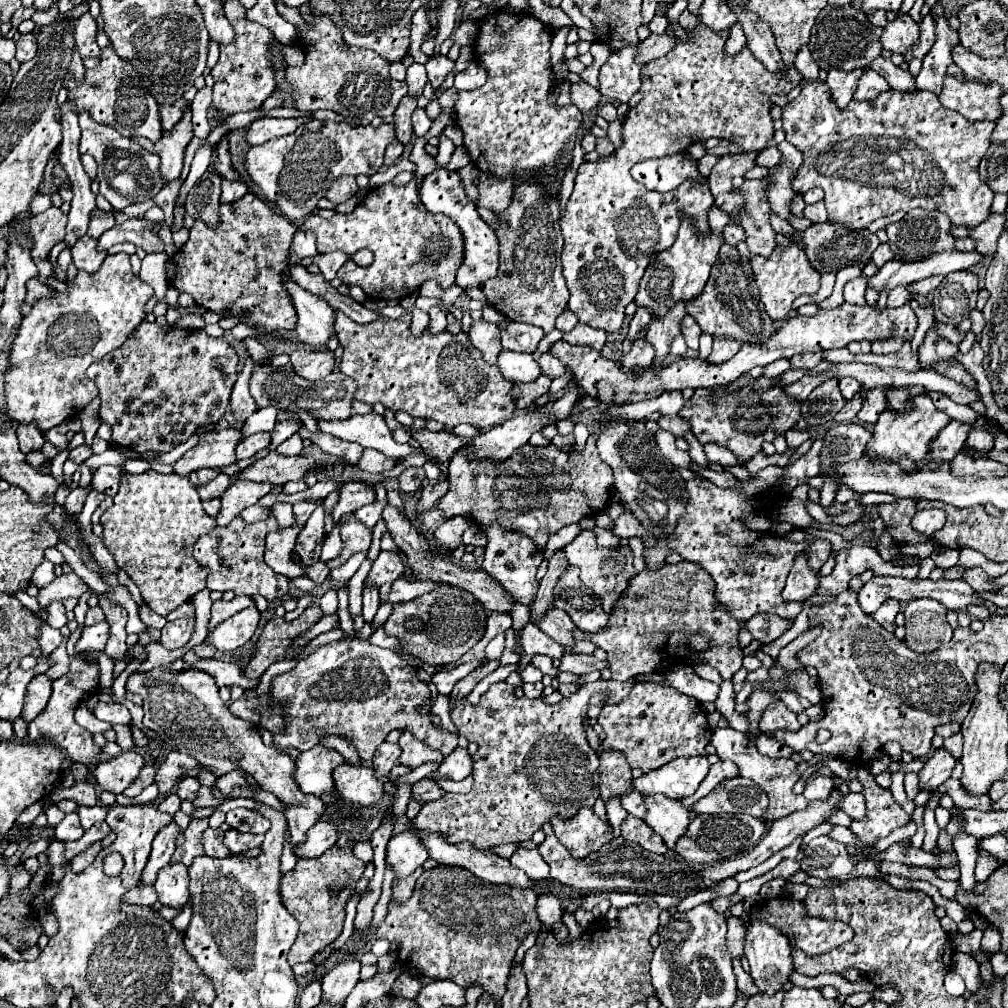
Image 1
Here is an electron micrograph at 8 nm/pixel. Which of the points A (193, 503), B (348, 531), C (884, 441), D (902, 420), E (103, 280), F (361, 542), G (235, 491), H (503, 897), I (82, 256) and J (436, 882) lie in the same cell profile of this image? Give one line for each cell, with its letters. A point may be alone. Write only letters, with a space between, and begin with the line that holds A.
A
B F
C D
E
G
H J
I

